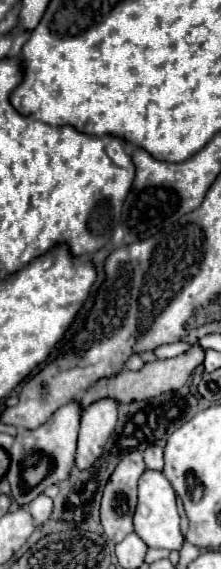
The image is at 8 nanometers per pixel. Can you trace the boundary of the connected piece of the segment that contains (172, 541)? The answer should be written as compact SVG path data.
M147 469L141 479L139 479L139 501L137 501L137 511L133 517L133 527L135 533L145 541L147 547L153 549L181 549L183 545L183 535L179 529L179 511L175 503L175 493L171 483L161 471L151 471Z

